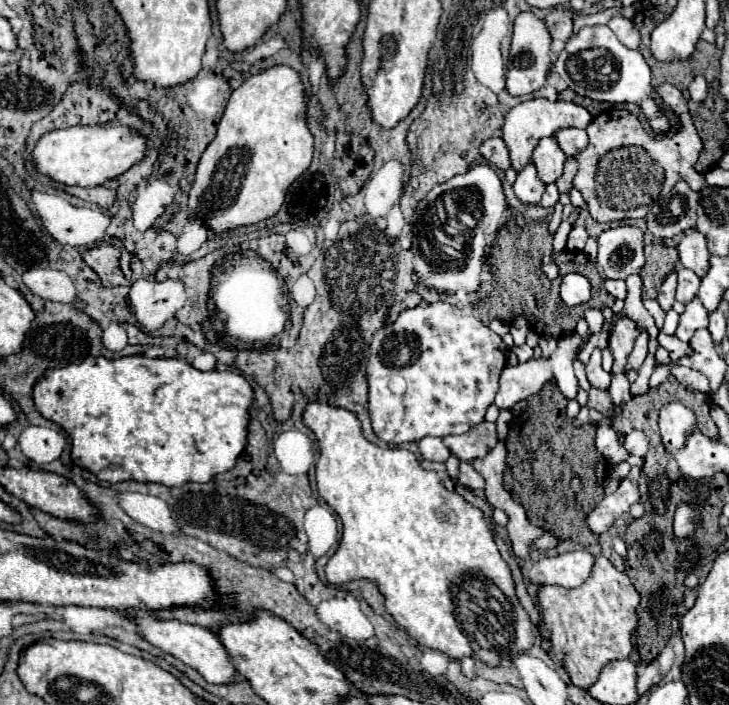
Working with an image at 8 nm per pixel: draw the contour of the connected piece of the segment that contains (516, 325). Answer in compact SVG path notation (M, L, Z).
M517 315L517 317L509 323L509 333L513 335L515 345L521 345L521 343L525 341L527 331L529 331L529 323L527 323L527 319L521 317L521 315Z

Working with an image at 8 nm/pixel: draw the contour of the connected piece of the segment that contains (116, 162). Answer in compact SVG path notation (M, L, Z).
M117 125L117 127L67 127L57 129L39 139L33 149L35 165L41 173L49 175L53 181L65 185L79 185L79 187L95 187L103 185L109 179L119 177L133 165L141 163L149 153L149 143L145 135L139 135L131 127Z

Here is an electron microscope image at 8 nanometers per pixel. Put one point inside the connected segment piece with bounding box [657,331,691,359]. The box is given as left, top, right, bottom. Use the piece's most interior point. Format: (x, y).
(676, 348)

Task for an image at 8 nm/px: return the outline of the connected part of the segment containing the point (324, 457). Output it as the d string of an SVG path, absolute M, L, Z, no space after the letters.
M315 399L315 401L307 403L305 413L303 413L303 423L317 435L317 443L321 447L321 455L319 455L317 467L315 467L315 473L317 473L317 491L327 501L327 505L339 515L339 519L343 523L343 535L341 535L339 547L333 553L333 557L327 561L327 567L325 567L329 583L341 585L341 583L351 581L351 579L371 579L371 581L375 581L379 585L381 593L385 595L387 611L393 615L393 619L401 627L405 627L405 631L409 633L409 637L415 639L421 647L441 651L449 659L455 659L455 661L459 661L465 655L473 655L473 657L485 661L487 665L495 667L501 661L509 661L513 655L517 655L517 653L521 653L521 651L525 651L525 649L529 649L533 645L533 633L531 633L533 625L529 621L529 615L525 613L525 609L517 601L509 565L499 555L499 549L497 549L497 545L493 541L493 531L487 527L487 521L485 521L481 509L477 509L475 505L471 505L469 501L465 501L461 495L445 489L445 485L441 483L437 471L425 471L419 465L417 457L409 449L399 449L399 447L395 447L395 449L383 449L379 445L369 443L363 437L361 421L357 419L357 415L353 411L347 411L343 407L333 407L333 405L327 405L327 403L321 403L319 399Z

